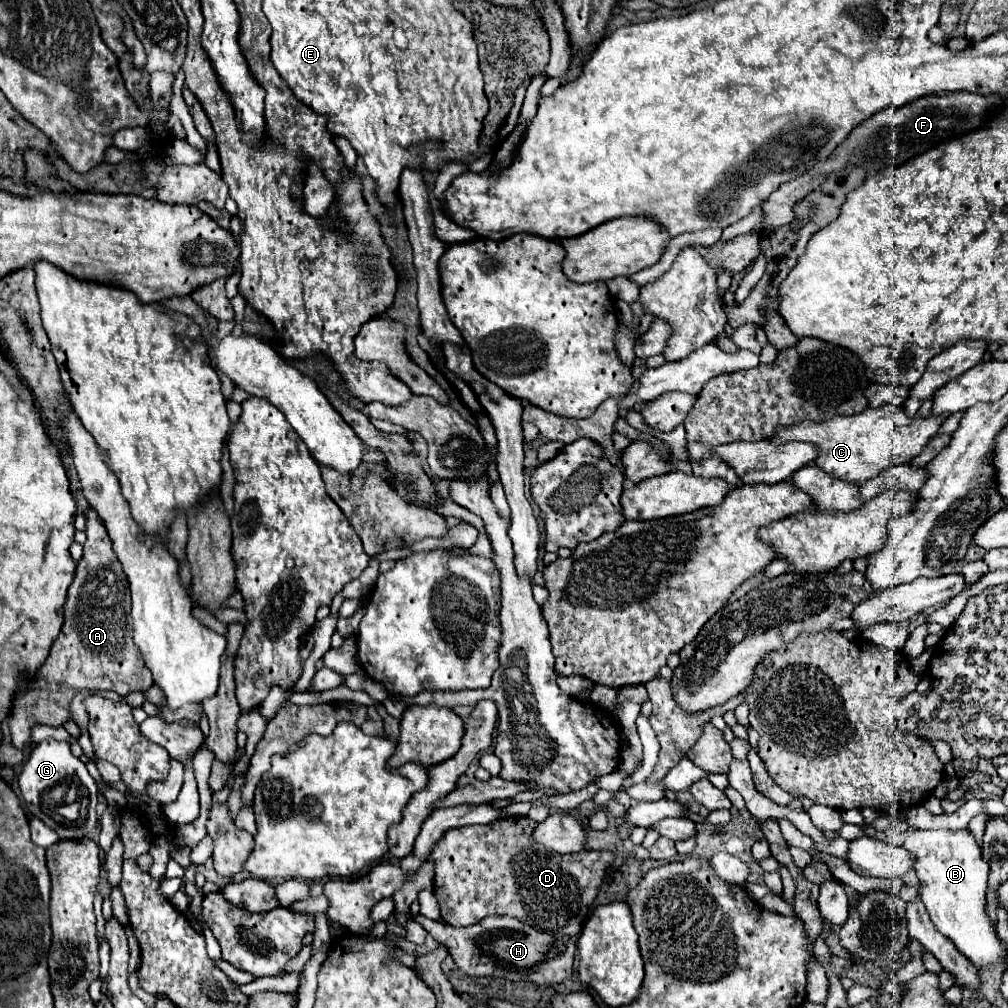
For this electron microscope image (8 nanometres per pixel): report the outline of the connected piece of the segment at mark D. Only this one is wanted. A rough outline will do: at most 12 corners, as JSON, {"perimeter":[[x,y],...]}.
{"perimeter":[[530,818],[448,830],[440,920],[576,936],[612,852],[562,856]]}

